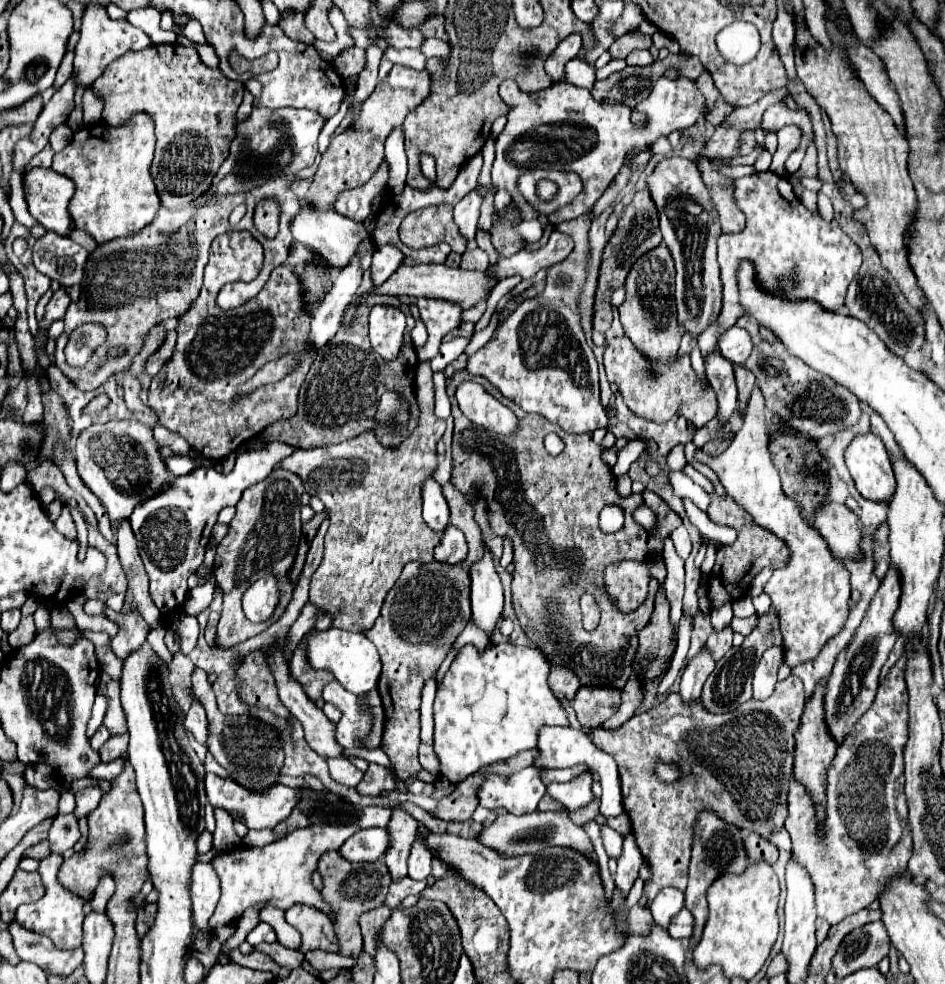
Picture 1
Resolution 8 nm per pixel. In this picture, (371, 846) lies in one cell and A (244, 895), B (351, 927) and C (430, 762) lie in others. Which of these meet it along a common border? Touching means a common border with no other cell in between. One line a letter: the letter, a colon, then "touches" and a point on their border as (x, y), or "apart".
A: touches (359, 831)
B: touches (357, 861)
C: apart

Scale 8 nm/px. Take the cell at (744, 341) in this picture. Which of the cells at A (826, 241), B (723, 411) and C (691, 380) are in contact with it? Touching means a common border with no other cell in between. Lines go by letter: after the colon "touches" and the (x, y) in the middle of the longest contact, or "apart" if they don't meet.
A: touches (722, 333)
B: touches (725, 358)
C: apart

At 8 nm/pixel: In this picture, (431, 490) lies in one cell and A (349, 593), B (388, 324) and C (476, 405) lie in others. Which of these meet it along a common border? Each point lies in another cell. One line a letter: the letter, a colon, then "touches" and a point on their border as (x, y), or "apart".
A: touches (421, 509)
B: apart
C: apart

